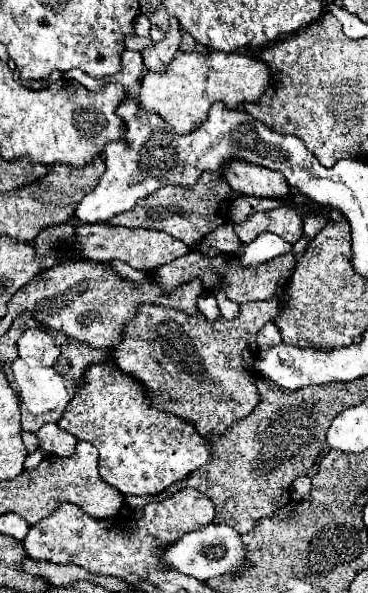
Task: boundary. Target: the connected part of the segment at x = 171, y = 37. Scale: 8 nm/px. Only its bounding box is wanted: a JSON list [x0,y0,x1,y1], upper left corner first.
[141,18,181,72]

